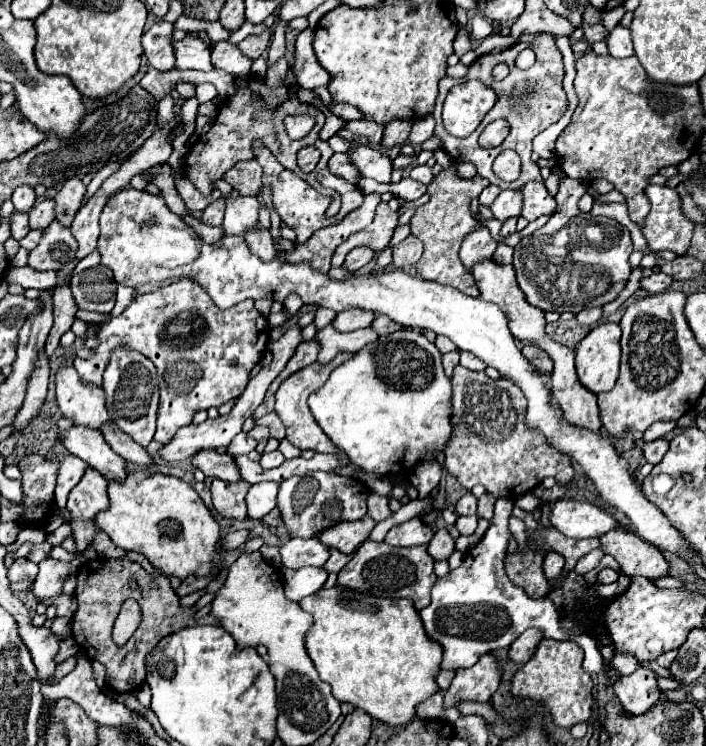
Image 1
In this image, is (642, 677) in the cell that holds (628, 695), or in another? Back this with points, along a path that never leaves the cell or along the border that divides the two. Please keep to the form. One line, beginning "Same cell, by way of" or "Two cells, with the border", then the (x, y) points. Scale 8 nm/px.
Same cell, by way of (631, 684)

